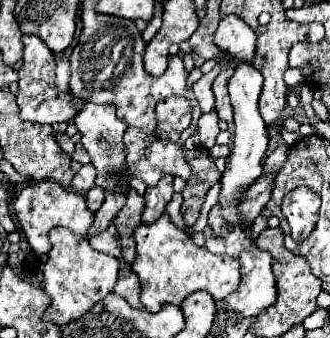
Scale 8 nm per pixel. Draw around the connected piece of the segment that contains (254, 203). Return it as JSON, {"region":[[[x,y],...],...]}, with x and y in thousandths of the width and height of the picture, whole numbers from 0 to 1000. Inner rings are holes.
{"region":[[[815,509],[809,521],[791,521],[748,562],[748,592],[736,592],[736,609],[724,609],[724,621],[736,621],[736,651],[748,651],[748,663],[767,663],[767,651],[785,639],[785,627],[815,598],[821,562],[827,562],[827,544],[833,544],[833,515],[839,509]]]}

